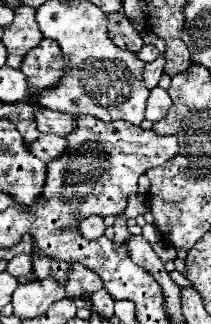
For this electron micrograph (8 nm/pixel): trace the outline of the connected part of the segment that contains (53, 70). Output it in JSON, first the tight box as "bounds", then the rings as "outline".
{"bounds":[20,39,64,91],"outline":[[[42,39],[40,45],[24,57],[20,71],[28,77],[30,87],[36,91],[58,85],[64,71],[64,59],[56,41]]]}

